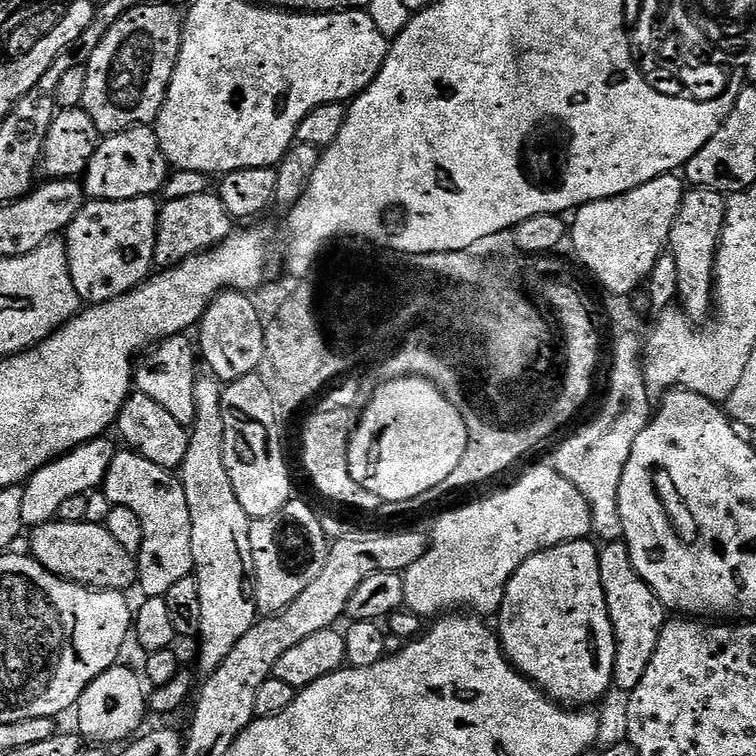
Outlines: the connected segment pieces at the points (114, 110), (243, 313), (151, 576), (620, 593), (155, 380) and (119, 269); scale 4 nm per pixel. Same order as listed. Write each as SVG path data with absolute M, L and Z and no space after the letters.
M142 2L137 8L132 8L124 13L122 18L118 18L114 22L114 26L110 26L110 30L98 42L98 46L93 48L90 55L87 57L86 67L86 94L84 95L83 110L86 114L90 114L90 118L94 122L94 126L102 134L111 134L114 132L123 132L126 128L134 128L137 126L148 126L155 121L160 108L164 104L164 96L168 93L168 84L172 80L174 74L174 66L176 59L180 53L180 44L184 40L184 16L172 4L148 4Z
M224 290L219 296L215 296L208 308L204 311L204 317L198 325L200 332L200 344L198 340L198 350L202 355L202 360L208 363L207 368L211 375L221 382L246 378L247 376L259 373L260 363L264 357L264 330L266 327L265 317L260 317L260 312L256 309L256 304L251 300L249 293L244 290Z
M131 450L117 451L114 462L110 464L110 470L104 479L102 490L106 498L110 498L113 506L121 504L134 514L138 514L144 531L144 541L138 553L138 584L144 587L143 595L167 597L170 586L175 586L181 578L193 575L192 562L192 519L190 518L190 506L186 502L184 486L180 483L179 475L175 471L158 466L150 462L141 452Z
M623 539L605 543L600 548L600 569L602 590L606 594L606 606L616 639L612 682L617 689L621 688L624 694L630 694L636 689L638 682L642 682L642 674L646 674L650 658L654 658L660 631L666 623L666 609L652 587L638 574L628 545Z
M184 334L166 337L151 350L145 351L134 368L134 384L138 391L154 398L154 402L158 402L162 410L167 410L173 418L178 418L178 422L185 426L192 425L196 420L194 388L198 379L198 371L196 372L198 352L193 341L191 344L188 338Z
M139 196L129 200L93 200L89 199L80 213L68 223L66 243L68 245L68 269L78 290L81 301L91 306L110 302L114 298L134 291L153 275L156 262L156 235L160 204L151 196Z

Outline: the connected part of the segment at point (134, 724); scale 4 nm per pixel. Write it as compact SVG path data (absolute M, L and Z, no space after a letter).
M117 666L106 670L98 678L94 678L94 682L90 682L90 686L86 686L86 690L80 696L74 709L77 724L75 727L81 737L89 736L87 738L89 741L101 746L113 746L112 744L119 745L121 742L135 737L145 727L145 725L143 726L144 711L146 713L149 711L150 700L146 692L144 696L146 684L141 673L136 672L131 672L130 669L123 668L123 666Z

